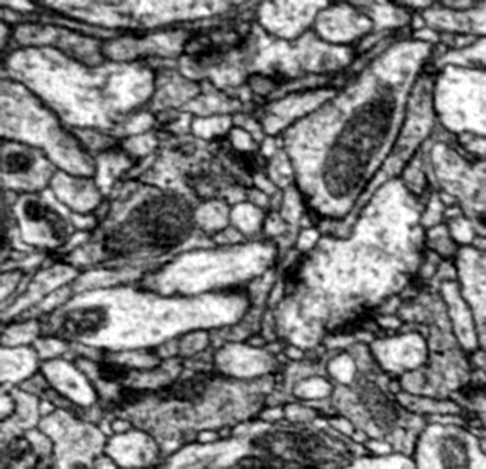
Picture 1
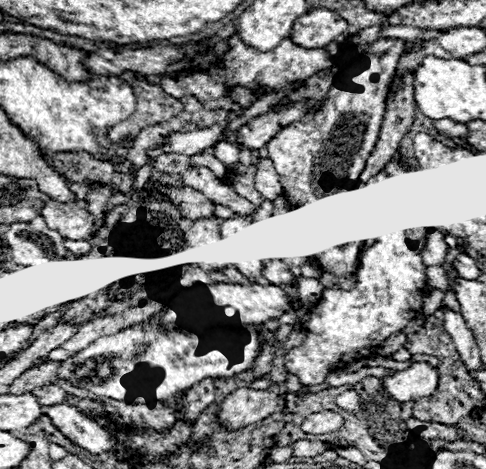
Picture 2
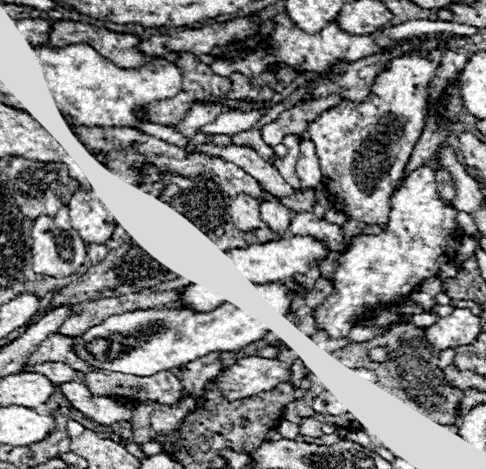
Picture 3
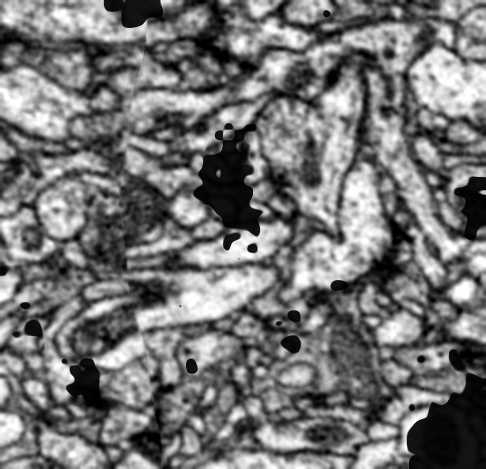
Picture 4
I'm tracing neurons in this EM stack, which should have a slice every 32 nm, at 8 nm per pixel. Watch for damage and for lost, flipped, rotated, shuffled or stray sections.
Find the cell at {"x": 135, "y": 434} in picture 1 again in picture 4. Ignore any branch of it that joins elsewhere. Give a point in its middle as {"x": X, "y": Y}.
{"x": 136, "y": 468}

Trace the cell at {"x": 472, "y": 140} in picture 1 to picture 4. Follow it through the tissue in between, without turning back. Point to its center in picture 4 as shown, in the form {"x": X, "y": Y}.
{"x": 432, "y": 121}

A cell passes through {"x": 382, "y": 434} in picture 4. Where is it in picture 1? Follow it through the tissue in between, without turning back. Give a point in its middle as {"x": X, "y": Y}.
{"x": 375, "y": 446}

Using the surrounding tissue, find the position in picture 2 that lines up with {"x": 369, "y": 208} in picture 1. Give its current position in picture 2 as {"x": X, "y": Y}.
{"x": 371, "y": 254}

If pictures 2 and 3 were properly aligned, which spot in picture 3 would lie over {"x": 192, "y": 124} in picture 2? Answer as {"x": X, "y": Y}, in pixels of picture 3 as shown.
{"x": 238, "y": 104}

